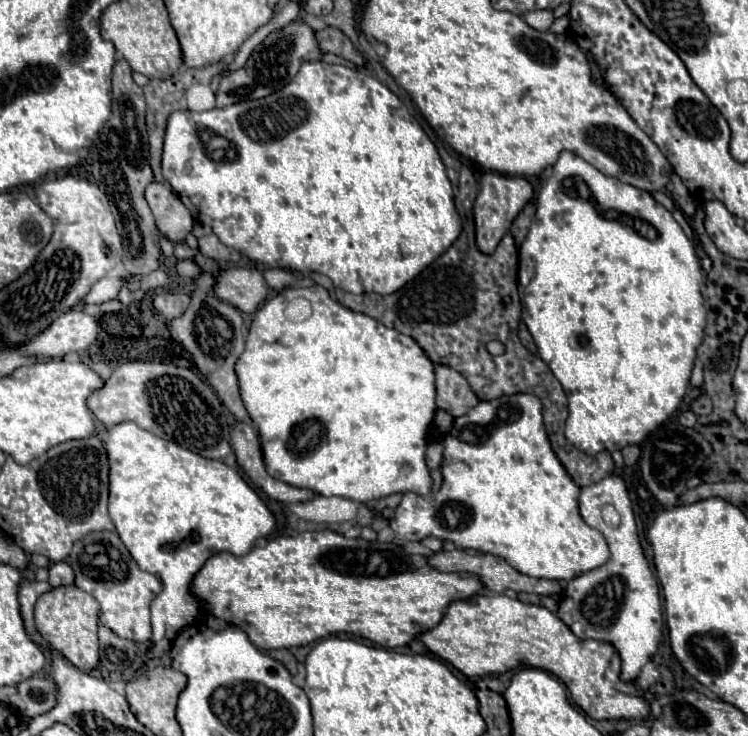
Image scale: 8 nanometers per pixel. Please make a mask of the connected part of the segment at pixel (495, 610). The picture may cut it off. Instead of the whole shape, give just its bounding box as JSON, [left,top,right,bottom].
[417,593,653,719]

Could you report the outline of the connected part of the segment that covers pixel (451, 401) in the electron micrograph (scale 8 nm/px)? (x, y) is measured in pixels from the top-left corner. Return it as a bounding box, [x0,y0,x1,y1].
[435,365,479,417]

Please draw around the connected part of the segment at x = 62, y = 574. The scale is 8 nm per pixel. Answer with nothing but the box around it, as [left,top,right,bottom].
[49,561,73,587]

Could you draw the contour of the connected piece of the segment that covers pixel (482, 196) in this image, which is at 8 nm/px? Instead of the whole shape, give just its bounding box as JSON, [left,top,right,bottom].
[475,173,533,253]

